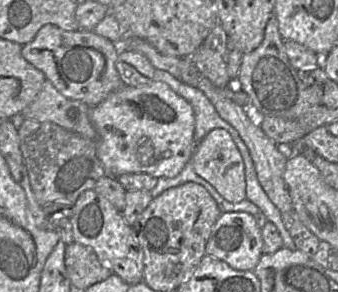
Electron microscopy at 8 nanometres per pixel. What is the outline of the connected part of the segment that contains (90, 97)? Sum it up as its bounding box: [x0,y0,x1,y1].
[22,24,124,107]

